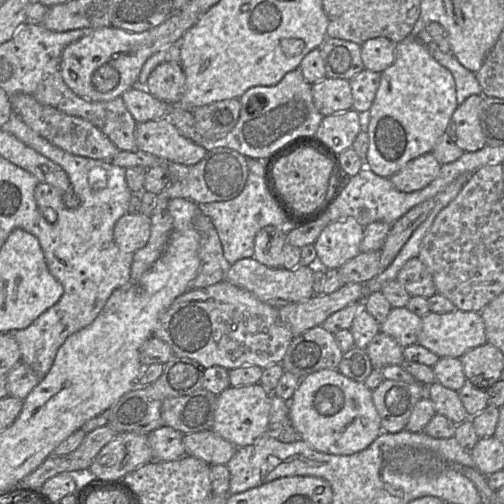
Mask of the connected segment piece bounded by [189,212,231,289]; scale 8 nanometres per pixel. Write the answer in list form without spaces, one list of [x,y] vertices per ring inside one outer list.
[[[201,212],[194,216],[192,224],[199,234],[200,265],[197,276],[189,283],[189,289],[205,288],[223,281],[231,264],[224,257],[211,219]]]

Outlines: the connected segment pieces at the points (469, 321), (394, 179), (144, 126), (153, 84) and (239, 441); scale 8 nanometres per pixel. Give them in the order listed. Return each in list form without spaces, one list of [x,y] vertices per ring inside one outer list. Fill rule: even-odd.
[[[430,311],[422,317],[417,343],[440,358],[460,358],[472,348],[487,343],[482,316],[474,311]]]
[[[431,152],[424,153],[389,177],[394,186],[403,192],[420,190],[430,184],[439,174],[441,164]]]
[[[167,118],[137,123],[135,140],[139,151],[185,166],[199,163],[208,152],[184,137]]]
[[[159,64],[149,75],[146,90],[163,102],[178,103],[186,92],[186,76],[181,64]]]
[[[259,383],[240,387],[229,386],[217,395],[211,430],[237,448],[251,445],[258,437],[269,433],[270,409],[270,394]]]

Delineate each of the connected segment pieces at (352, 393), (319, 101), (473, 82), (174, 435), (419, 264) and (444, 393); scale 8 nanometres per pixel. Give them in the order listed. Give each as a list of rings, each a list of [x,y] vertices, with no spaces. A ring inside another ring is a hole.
[[[322,369],[300,380],[289,401],[291,426],[299,438],[325,454],[352,455],[366,449],[382,432],[381,420],[365,383],[354,381],[337,369]]]
[[[324,78],[312,85],[316,109],[323,116],[353,109],[350,81],[341,78]]]
[[[422,29],[415,37],[428,48],[435,60],[447,68],[453,75],[458,105],[471,95],[482,94],[482,88],[476,79],[475,73],[466,69],[451,52],[445,53],[440,51],[431,42],[432,36],[425,29]]]
[[[165,425],[148,433],[153,460],[174,461],[185,456],[183,437],[183,433]]]
[[[419,257],[408,260],[399,270],[399,281],[411,296],[429,298],[437,293],[433,277]]]
[[[435,381],[428,386],[428,397],[433,402],[436,413],[445,416],[456,425],[468,419],[457,391]]]

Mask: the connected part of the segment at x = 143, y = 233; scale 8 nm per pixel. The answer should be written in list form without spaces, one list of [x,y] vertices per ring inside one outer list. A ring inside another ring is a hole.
[[[126,213],[114,226],[114,240],[125,252],[144,247],[151,235],[151,218],[142,213]]]

